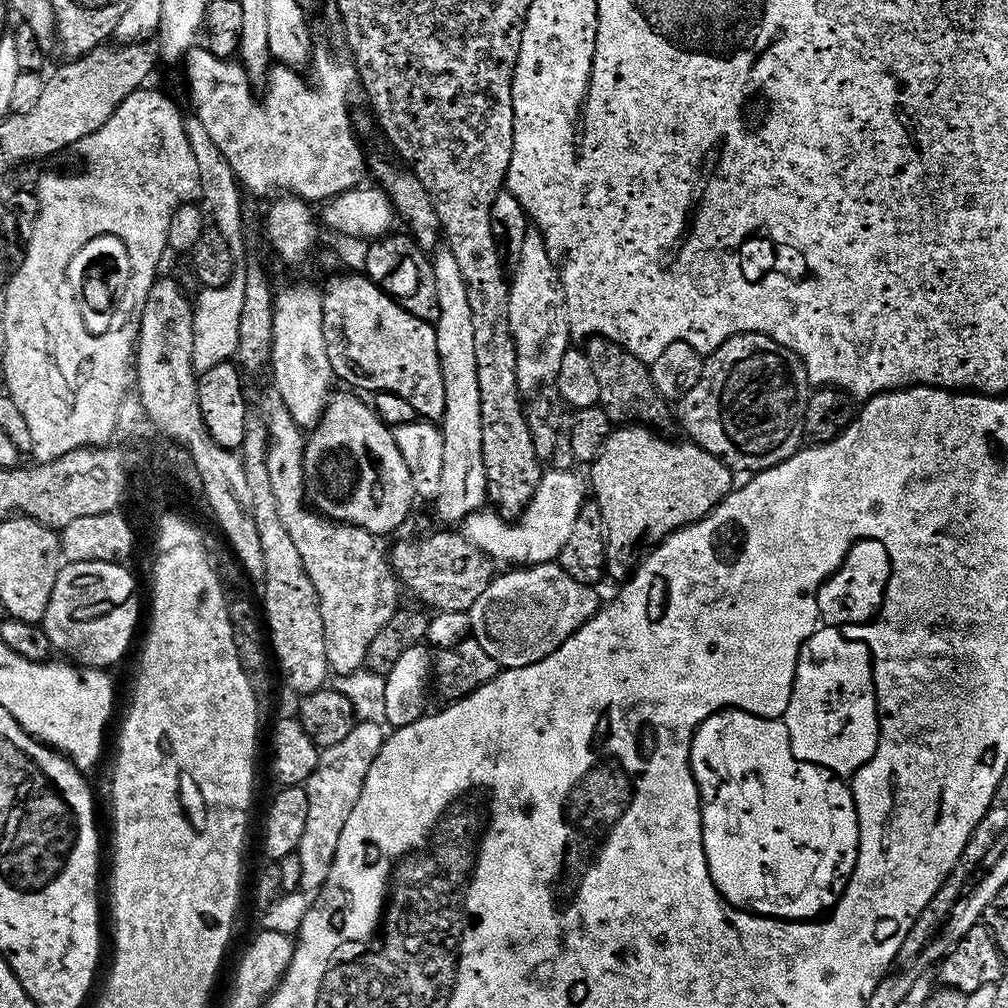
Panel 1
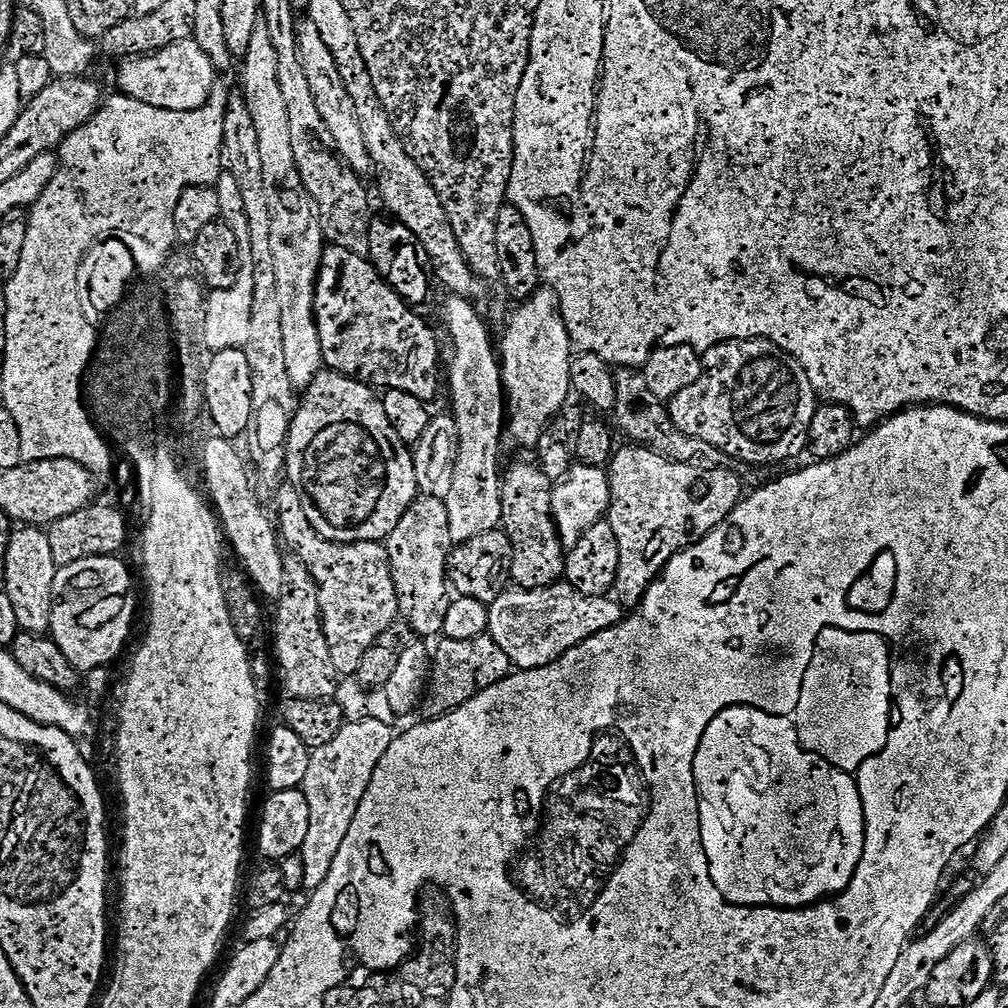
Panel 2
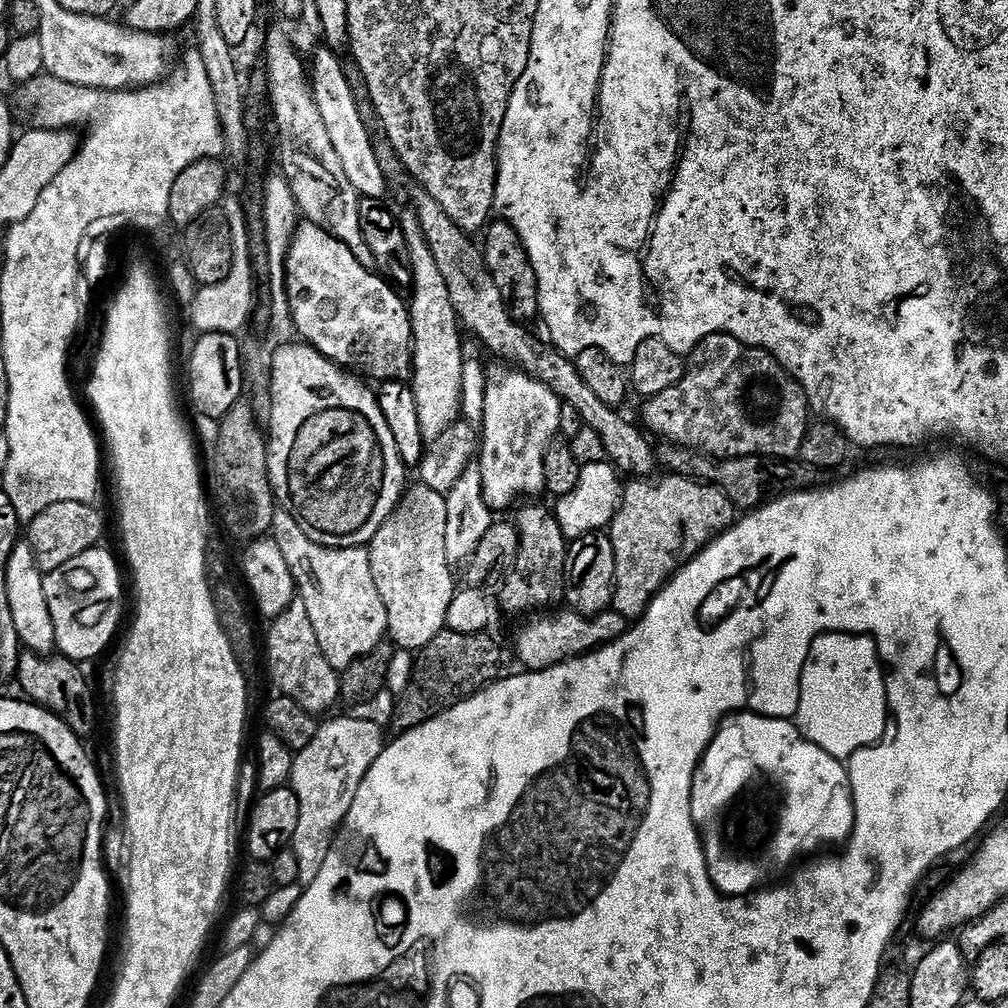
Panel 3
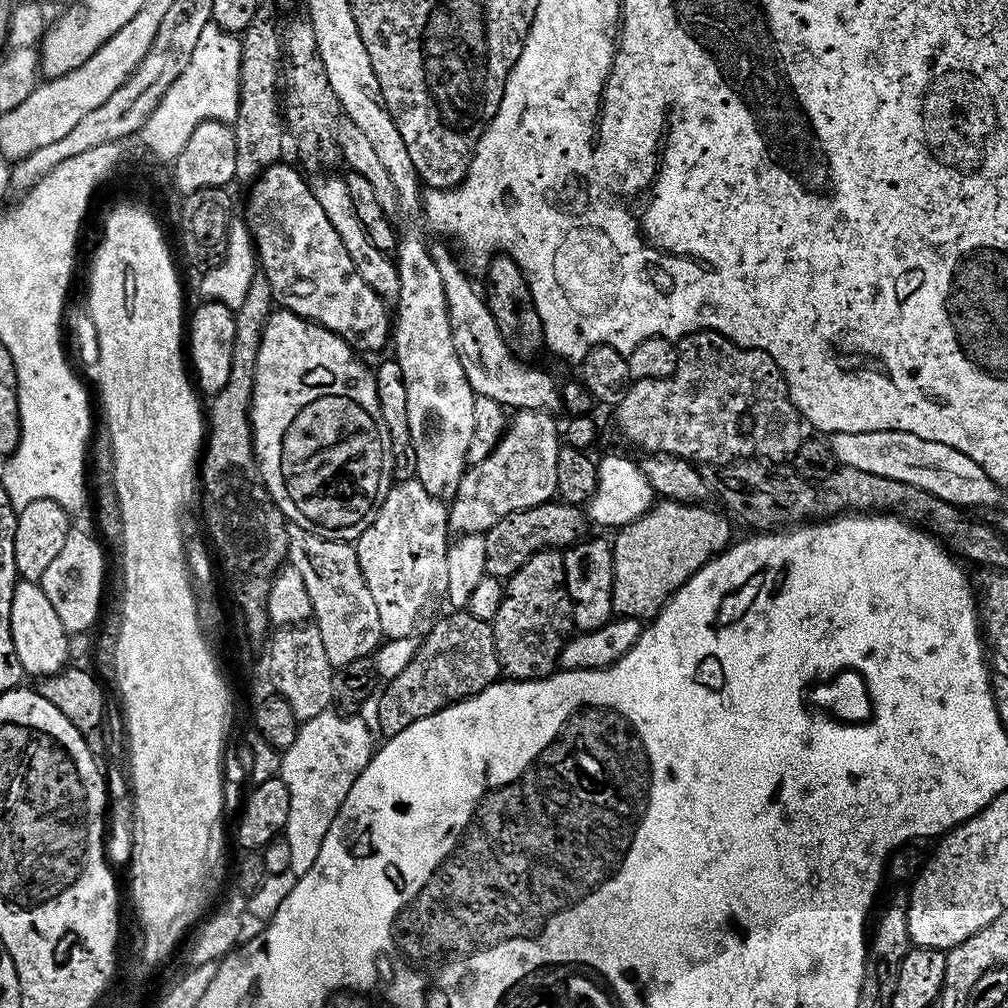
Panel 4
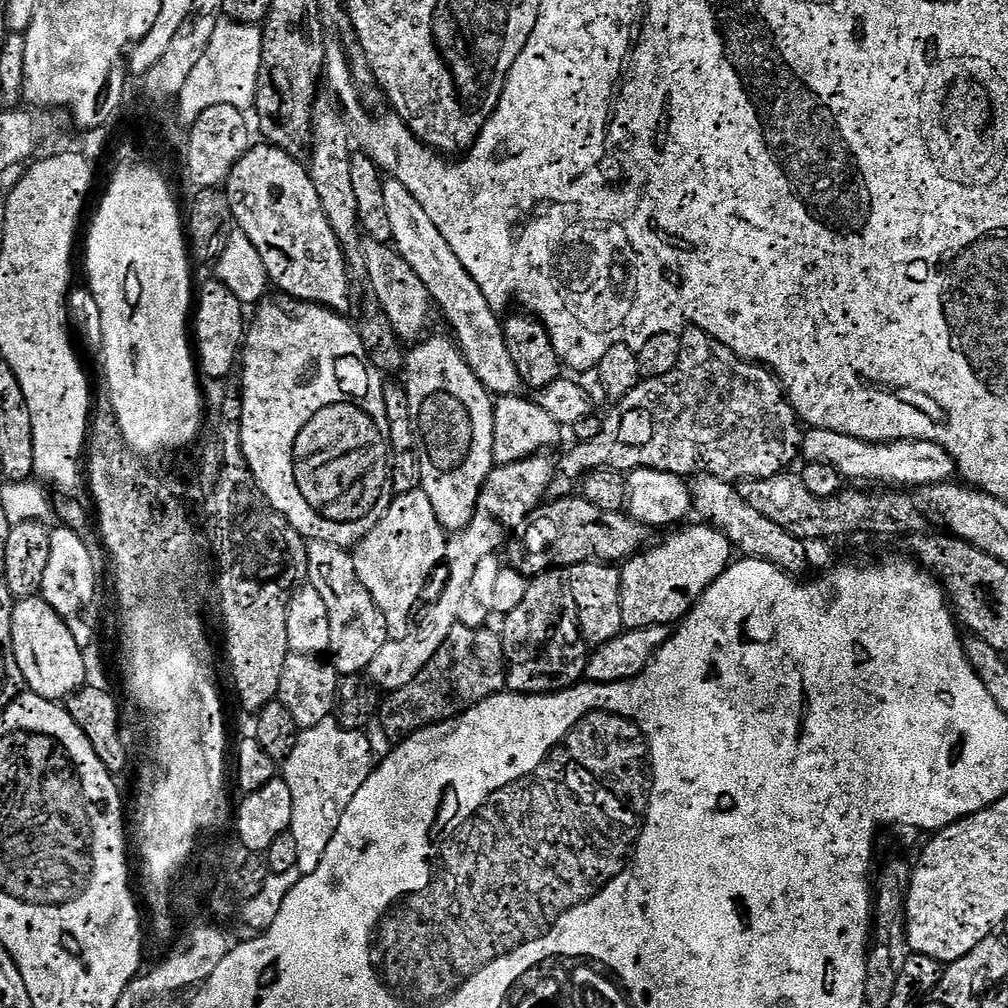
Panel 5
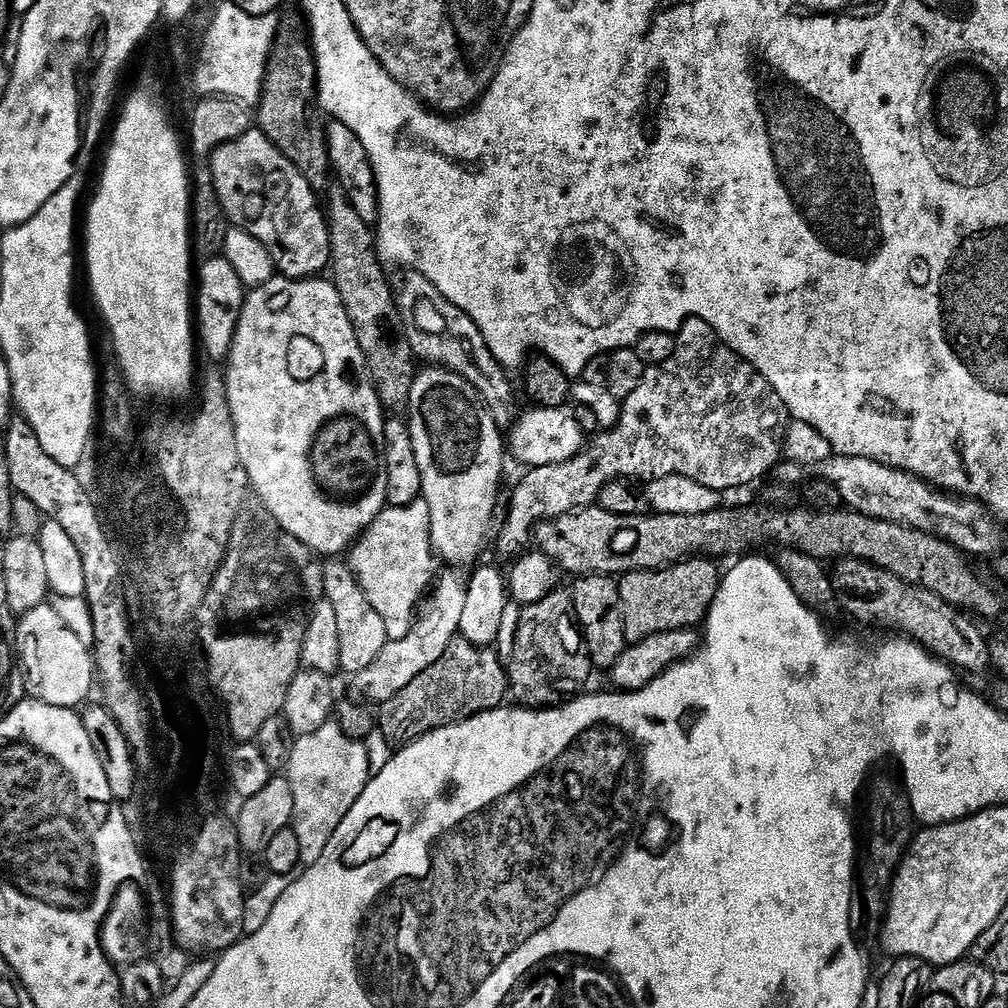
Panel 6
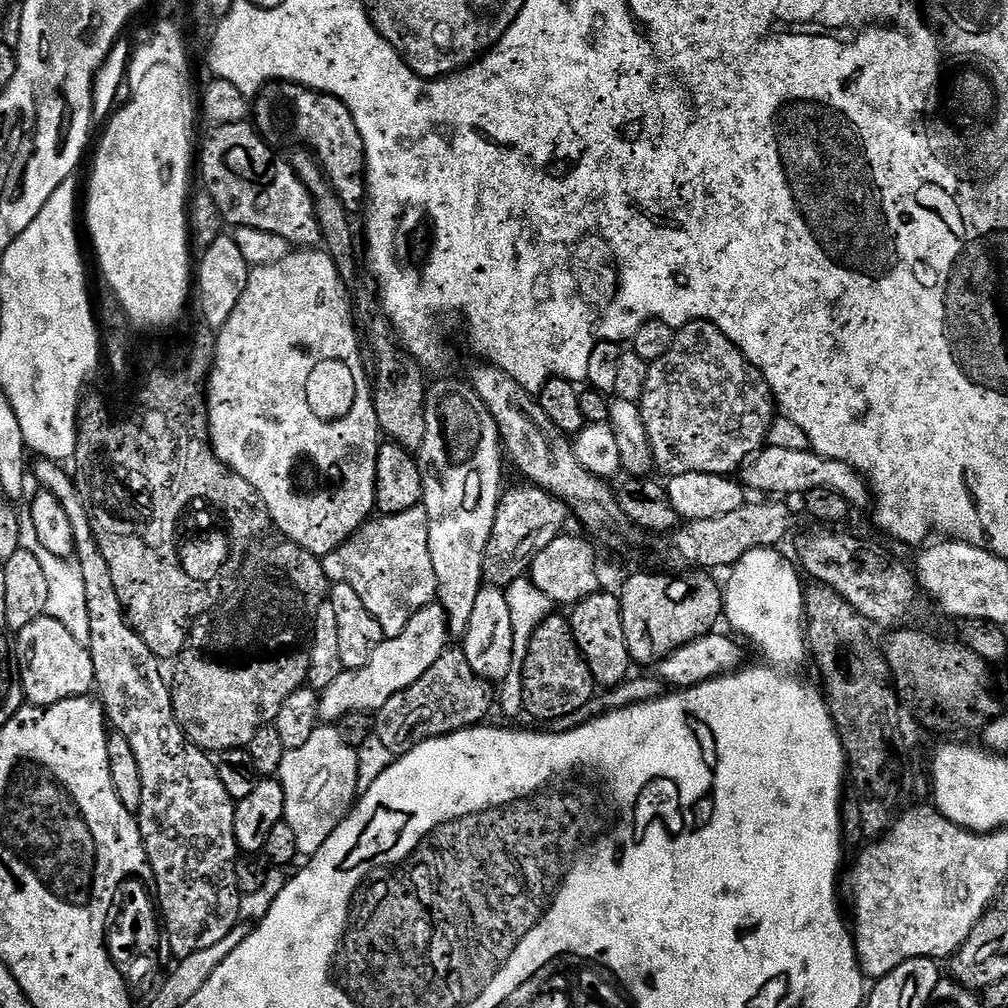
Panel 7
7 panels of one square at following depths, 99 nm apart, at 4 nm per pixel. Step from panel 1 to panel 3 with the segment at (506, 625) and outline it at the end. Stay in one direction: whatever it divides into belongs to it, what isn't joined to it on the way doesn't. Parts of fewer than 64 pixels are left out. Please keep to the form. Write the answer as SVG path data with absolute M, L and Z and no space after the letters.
M614 610L599 612L597 616L584 616L579 611L571 611L560 612L557 616L537 615L540 616L537 620L530 621L521 630L516 640L516 648L525 669L543 672L544 669L552 668L563 660L572 660L575 656L595 652L605 644L615 644L618 637L624 635L630 627L630 621Z

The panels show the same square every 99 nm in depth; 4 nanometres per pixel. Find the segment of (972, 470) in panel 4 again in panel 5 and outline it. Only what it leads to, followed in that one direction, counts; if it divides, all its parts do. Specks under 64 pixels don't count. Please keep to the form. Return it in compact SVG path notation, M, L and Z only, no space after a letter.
M809 427L801 437L801 444L800 444L800 451L799 455L801 456L801 459L807 463L807 464L813 464L814 462L822 462L823 465L830 465L833 466L834 469L838 470L840 476L843 479L848 480L848 478L852 478L854 482L860 482L856 480L880 480L882 482L896 482L898 486L914 486L913 488L921 488L926 485L932 485L932 484L943 484L947 483L948 481L951 481L953 479L953 476L955 475L955 464L952 460L952 456L949 455L947 451L945 451L944 448L938 446L936 443L930 443L927 440L892 440L890 443L868 443L865 440L862 439L856 439L856 438L850 438L849 435L844 434L838 434L837 431L830 431L830 430L822 430L821 428L813 428Z

